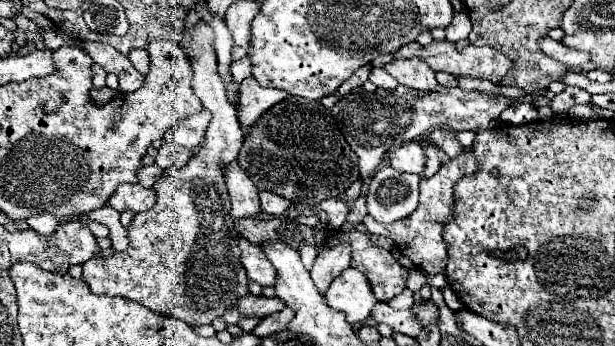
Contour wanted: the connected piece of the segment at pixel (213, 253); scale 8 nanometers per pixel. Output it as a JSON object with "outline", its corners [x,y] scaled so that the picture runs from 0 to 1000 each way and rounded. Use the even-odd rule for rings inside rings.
{"outline":[[[322,64],[312,87],[312,110],[315,110],[315,127],[306,139],[309,162],[315,162],[312,249],[322,283],[328,289],[328,306],[345,324],[345,347],[338,358],[332,416],[306,462],[299,486],[267,491],[263,509],[254,520],[250,549],[257,561],[257,578],[250,601],[218,624],[215,653],[208,659],[208,688],[211,688],[208,717],[179,746],[153,746],[140,757],[133,775],[137,775],[137,815],[146,827],[150,844],[218,867],[257,908],[280,913],[319,948],[319,942],[345,936],[345,925],[364,913],[374,890],[380,890],[387,861],[403,850],[403,798],[390,757],[390,717],[387,717],[390,676],[374,624],[377,590],[374,590],[371,543],[364,526],[364,486],[367,474],[377,474],[387,462],[387,445],[397,410],[397,382],[387,353],[384,312],[367,283],[367,243],[361,237],[351,202],[351,162],[345,139],[348,98],[341,92],[341,81],[335,81],[335,69]]]}

